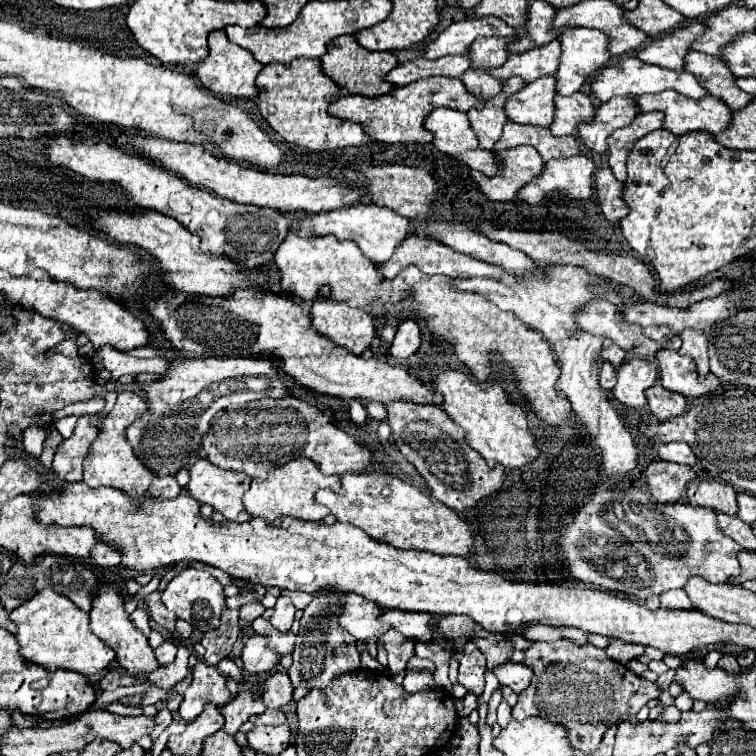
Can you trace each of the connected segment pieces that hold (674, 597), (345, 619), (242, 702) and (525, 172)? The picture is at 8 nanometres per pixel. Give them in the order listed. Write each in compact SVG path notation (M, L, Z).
M671 590L661 596L661 606L667 610L697 610L685 590Z
M347 594L343 600L343 614L339 616L339 624L343 624L343 628L355 636L357 644L365 644L371 636L381 638L387 630L391 630L391 624L379 620L381 614L383 608L379 608L375 602L357 594Z
M243 690L235 696L235 700L231 700L229 704L219 708L221 716L225 718L225 726L223 730L231 736L237 734L237 730L241 728L241 724L245 724L251 716L255 714L263 714L265 712L265 704L259 700L251 700L251 690Z
M531 146L499 150L495 152L495 158L501 160L501 168L493 178L481 176L481 172L471 172L471 180L477 184L479 192L493 202L507 202L515 198L519 188L531 182L545 164L539 152Z

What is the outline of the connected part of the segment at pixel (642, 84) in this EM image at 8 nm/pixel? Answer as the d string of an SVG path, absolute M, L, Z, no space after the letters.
M627 56L627 58L621 58L621 60L619 58L611 60L591 80L591 92L595 94L595 98L599 102L607 102L615 96L657 94L657 92L663 92L663 90L675 90L675 92L679 92L687 98L699 98L699 96L707 94L707 92L703 92L703 88L699 88L699 82L689 72L671 72L667 68L659 68L659 66L653 66L653 64L643 64L641 60L635 60L633 56Z

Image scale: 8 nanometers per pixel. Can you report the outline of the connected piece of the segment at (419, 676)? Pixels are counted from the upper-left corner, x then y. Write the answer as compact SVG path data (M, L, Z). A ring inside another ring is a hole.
M409 670L407 676L403 678L403 688L405 688L407 692L433 690L433 688L435 688L433 672L429 672L429 670Z

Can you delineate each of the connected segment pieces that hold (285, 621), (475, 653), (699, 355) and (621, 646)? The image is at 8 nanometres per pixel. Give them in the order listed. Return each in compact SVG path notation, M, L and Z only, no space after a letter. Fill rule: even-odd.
M279 596L277 606L275 606L275 614L271 616L271 624L273 628L277 628L279 632L289 632L291 624L293 624L293 616L295 616L295 606L287 596Z
M465 644L463 654L459 656L459 684L463 684L469 692L481 696L485 686L485 656L475 648L475 644Z
M685 330L679 334L679 338L683 340L683 346L679 348L681 354L689 354L699 368L699 378L709 374L709 358L707 358L707 338L703 336L703 332L697 330Z
M611 640L609 648L607 648L607 656L611 656L611 660L619 662L619 664L627 664L639 656L643 656L645 648L639 648L639 644L627 644L623 640Z

